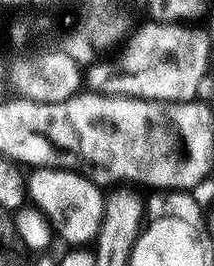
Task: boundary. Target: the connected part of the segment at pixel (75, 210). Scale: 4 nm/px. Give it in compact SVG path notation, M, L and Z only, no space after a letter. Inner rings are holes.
M37 168L30 175L25 180L26 199L51 225L52 233L58 239L60 236L67 246L90 245L101 226L104 189L89 177L79 172L68 172L66 168Z

